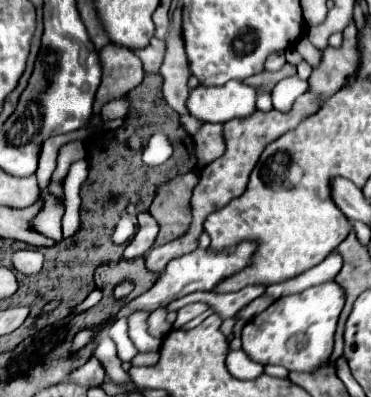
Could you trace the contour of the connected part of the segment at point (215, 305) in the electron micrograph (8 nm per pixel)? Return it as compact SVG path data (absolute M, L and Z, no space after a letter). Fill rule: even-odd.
M246 286L238 292L228 294L214 294L214 292L194 292L178 300L172 301L166 306L168 312L178 311L182 306L193 302L208 302L208 305L220 315L222 320L234 317L246 304L252 302L256 296L264 294L264 286Z

